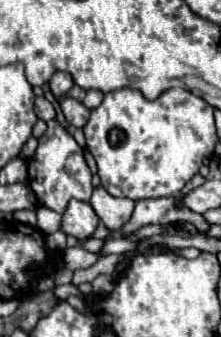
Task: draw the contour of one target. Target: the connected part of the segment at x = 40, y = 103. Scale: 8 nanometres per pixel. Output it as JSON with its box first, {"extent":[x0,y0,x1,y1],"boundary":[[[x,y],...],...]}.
{"extent":[34,96,56,122],"boundary":[[[42,96],[42,98],[36,98],[36,102],[34,102],[34,112],[36,112],[36,116],[42,118],[44,122],[56,118],[56,110],[54,110],[54,106],[52,106],[44,96]]]}

